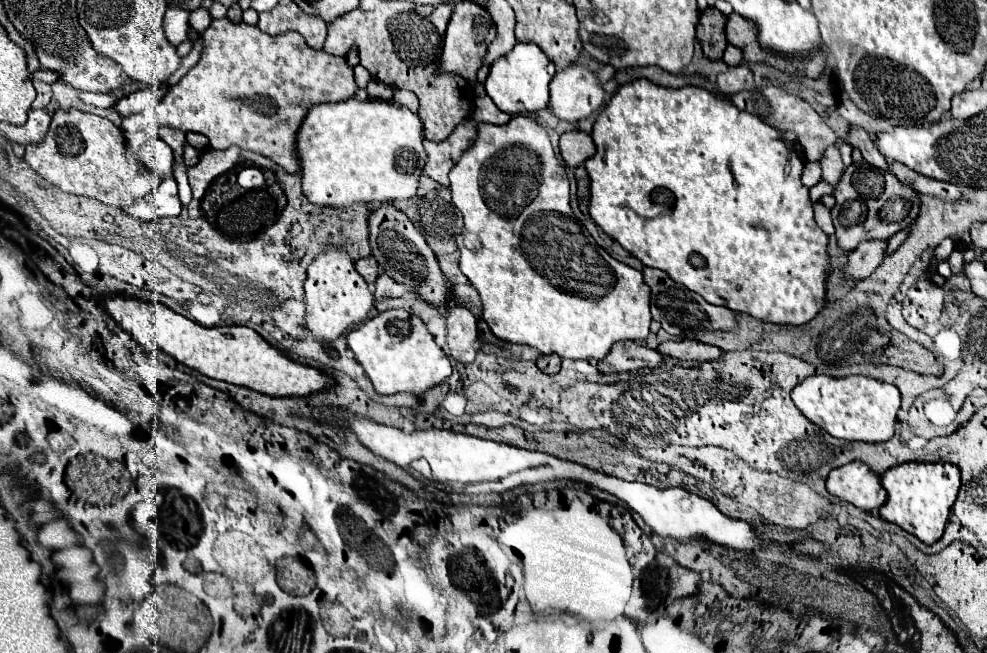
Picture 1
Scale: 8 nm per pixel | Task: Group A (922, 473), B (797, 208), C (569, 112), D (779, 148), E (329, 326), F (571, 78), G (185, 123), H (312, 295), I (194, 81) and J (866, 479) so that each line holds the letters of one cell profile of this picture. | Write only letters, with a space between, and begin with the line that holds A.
A
B D
C F
E H
G I
J

